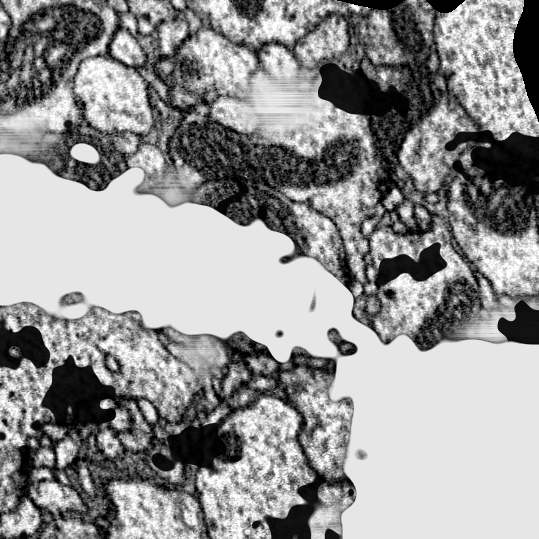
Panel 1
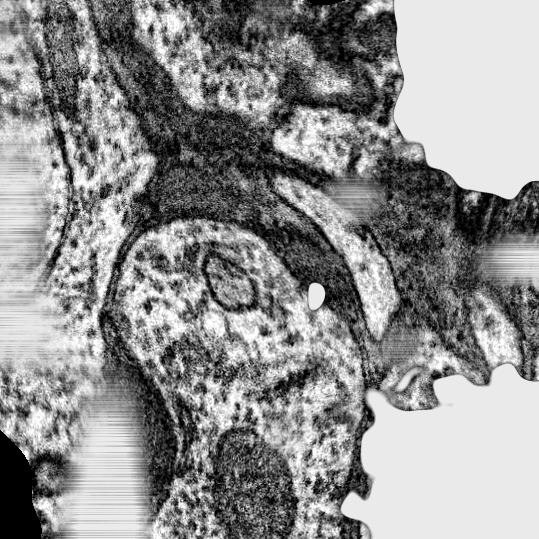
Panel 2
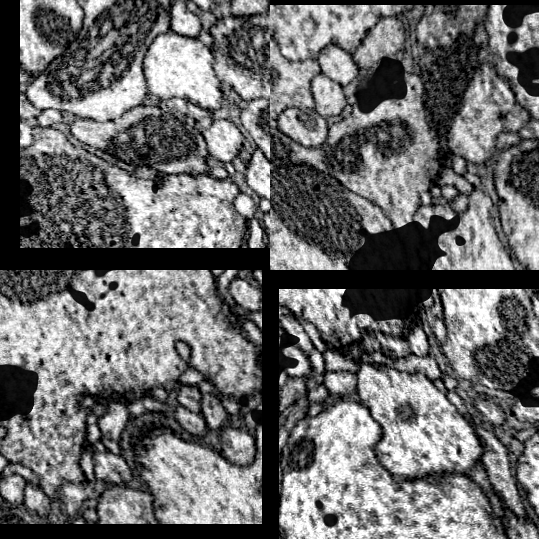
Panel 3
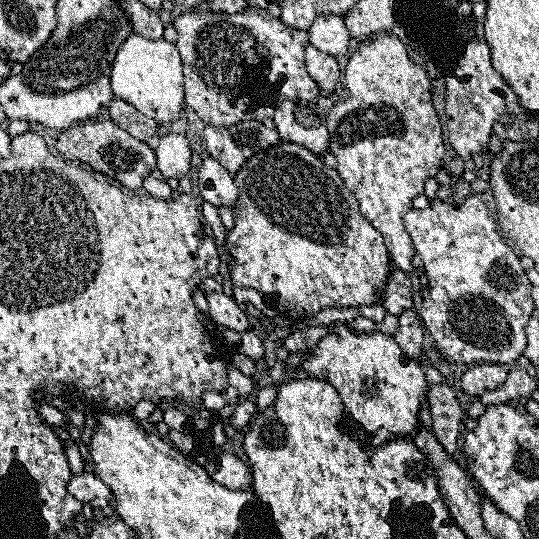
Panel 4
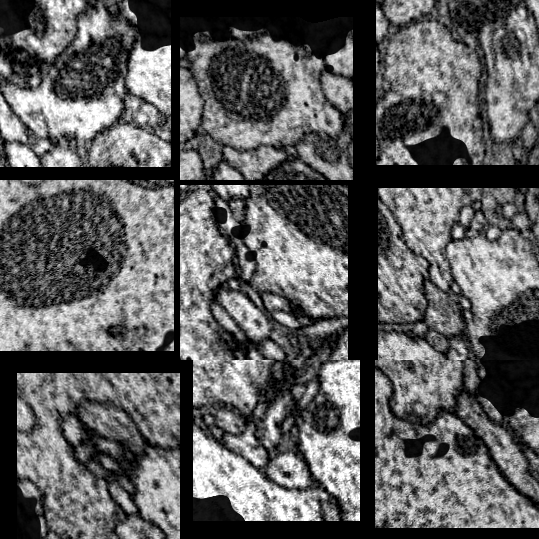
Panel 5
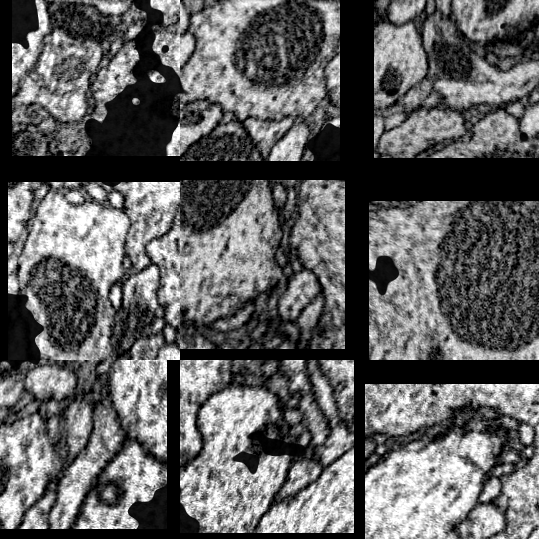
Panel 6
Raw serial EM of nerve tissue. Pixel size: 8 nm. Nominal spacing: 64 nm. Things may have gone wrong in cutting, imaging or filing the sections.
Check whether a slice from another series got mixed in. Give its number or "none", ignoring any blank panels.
2

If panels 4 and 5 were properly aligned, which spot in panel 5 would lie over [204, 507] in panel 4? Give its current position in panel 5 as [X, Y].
[261, 509]

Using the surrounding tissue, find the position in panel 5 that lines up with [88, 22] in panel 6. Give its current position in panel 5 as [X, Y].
[487, 0]

